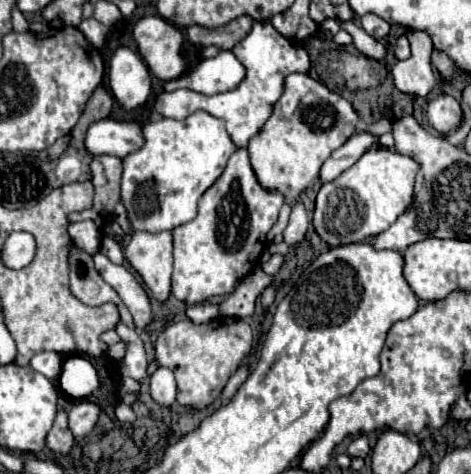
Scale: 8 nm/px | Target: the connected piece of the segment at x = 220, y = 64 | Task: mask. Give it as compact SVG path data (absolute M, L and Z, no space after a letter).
M222 50L214 58L202 58L182 76L166 82L166 90L190 88L202 94L218 94L232 90L244 78L244 66L230 50Z

